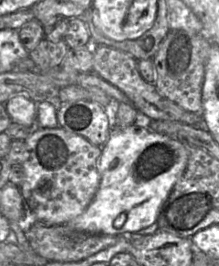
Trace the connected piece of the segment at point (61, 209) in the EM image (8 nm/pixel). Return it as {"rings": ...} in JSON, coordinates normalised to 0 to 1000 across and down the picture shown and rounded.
{"rings":[[[174,481],[114,526],[114,598],[100,617],[110,677],[91,695],[119,782],[142,789],[169,835],[233,850],[306,842],[374,805],[425,752],[452,692],[447,613],[466,549],[425,545],[393,519],[279,481]]]}

